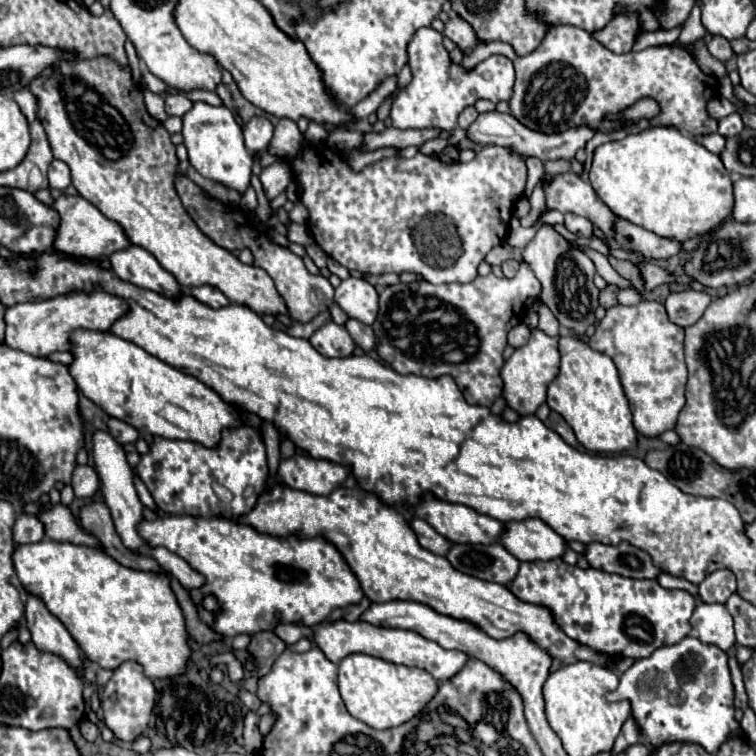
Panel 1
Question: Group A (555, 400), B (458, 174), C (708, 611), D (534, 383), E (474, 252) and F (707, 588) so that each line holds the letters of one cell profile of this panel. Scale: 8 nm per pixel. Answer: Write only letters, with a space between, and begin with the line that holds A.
A
B E
C
D
F

